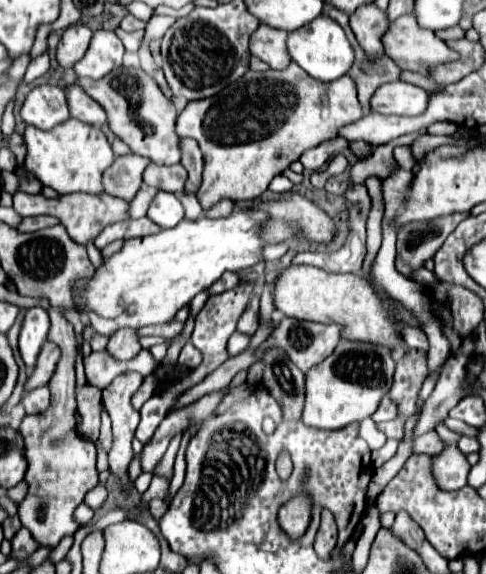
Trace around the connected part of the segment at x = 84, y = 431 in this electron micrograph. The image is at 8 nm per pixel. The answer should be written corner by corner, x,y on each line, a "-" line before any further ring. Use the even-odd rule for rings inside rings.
77,386
75,389
77,412
83,422
77,426
77,434
85,440
97,442
101,426
101,390
95,386

